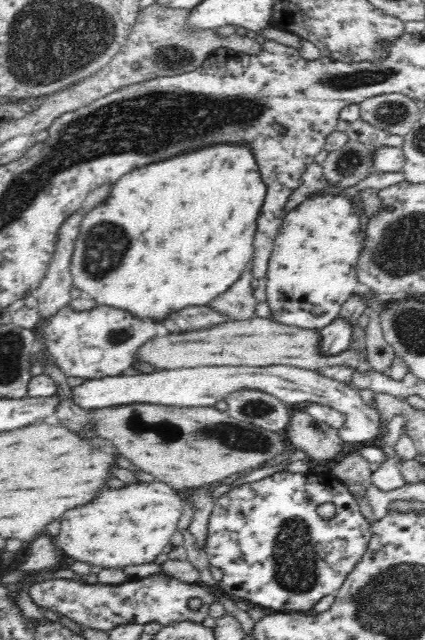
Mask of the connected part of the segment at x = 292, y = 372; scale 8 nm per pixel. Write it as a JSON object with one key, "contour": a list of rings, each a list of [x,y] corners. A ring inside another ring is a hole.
{"contour":[[[271,365],[266,367],[225,367],[205,366],[205,368],[179,368],[165,370],[153,374],[139,376],[109,376],[101,380],[91,379],[73,390],[75,404],[85,410],[105,408],[129,402],[145,402],[145,404],[167,404],[167,406],[213,406],[223,400],[227,394],[239,388],[258,388],[275,396],[285,404],[294,405],[299,402],[311,402],[325,405],[342,412],[345,424],[337,430],[337,436],[343,442],[366,442],[382,437],[385,430],[379,427],[383,415],[373,407],[363,403],[354,386],[347,386],[339,381],[327,378],[318,371],[310,371],[292,366]]]}

